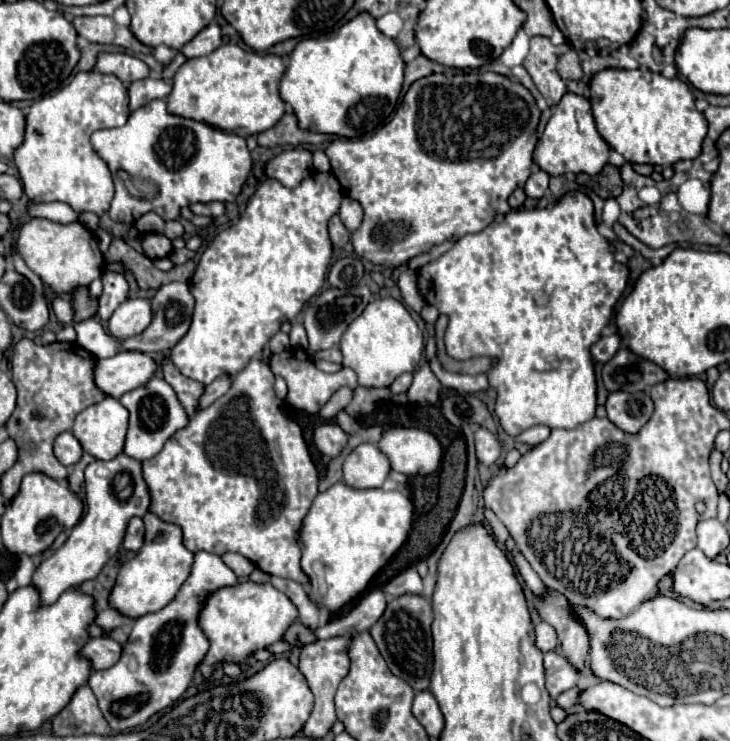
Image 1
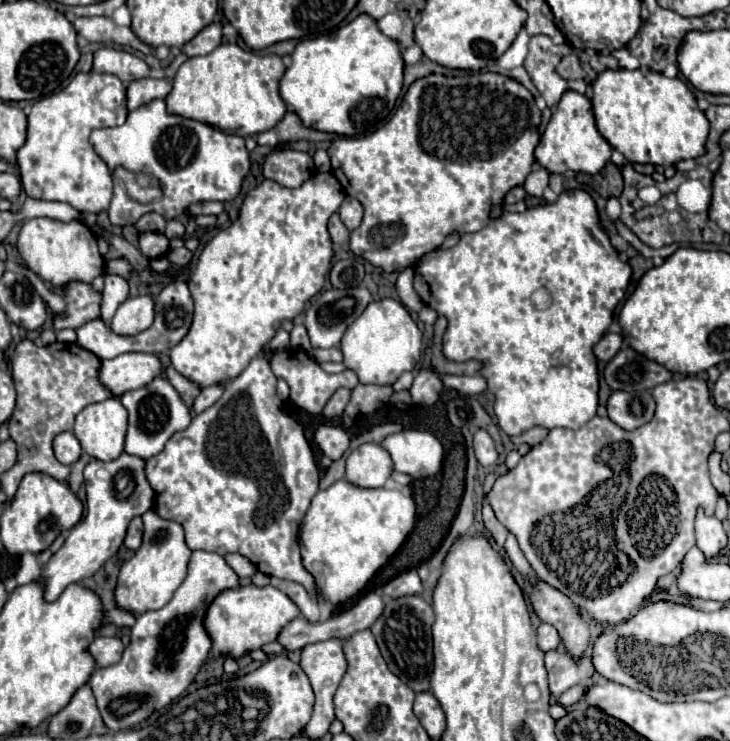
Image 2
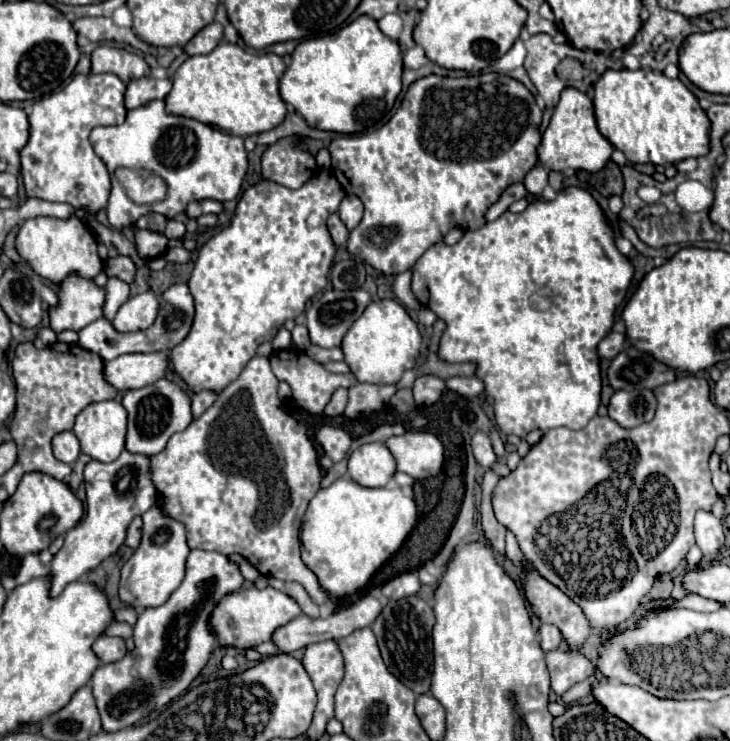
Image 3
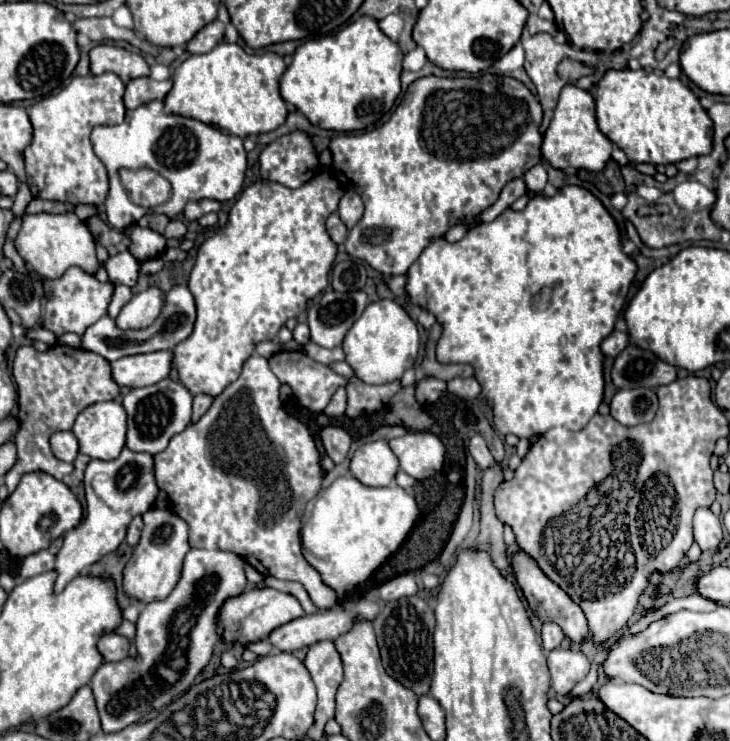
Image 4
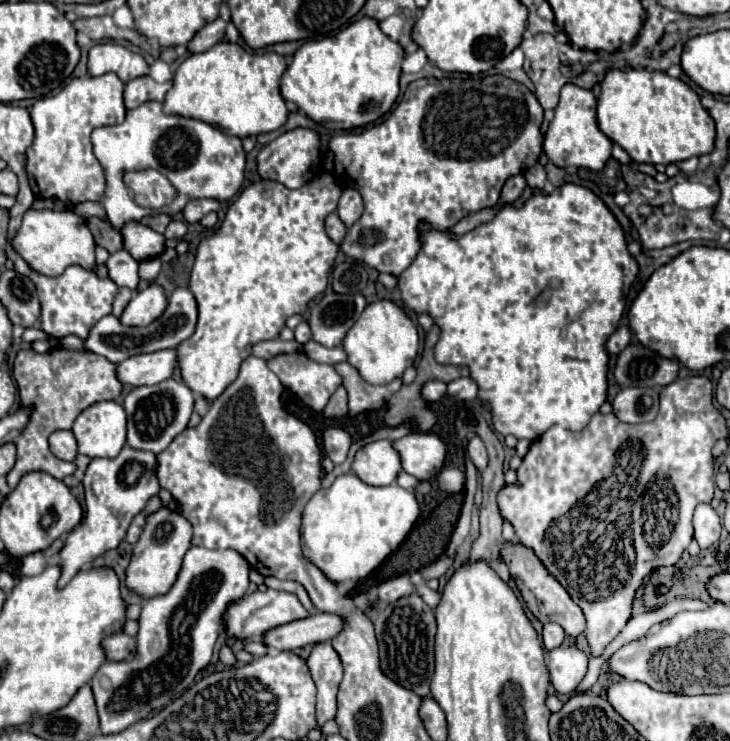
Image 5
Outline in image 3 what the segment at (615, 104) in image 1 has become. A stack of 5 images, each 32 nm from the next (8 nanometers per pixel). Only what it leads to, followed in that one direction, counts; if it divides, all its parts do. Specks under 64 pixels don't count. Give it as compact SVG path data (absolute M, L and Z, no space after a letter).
M606 70L594 84L594 114L600 134L610 140L614 148L624 152L630 164L676 164L686 158L700 158L708 154L710 120L698 106L696 96L676 78L666 78L654 70Z

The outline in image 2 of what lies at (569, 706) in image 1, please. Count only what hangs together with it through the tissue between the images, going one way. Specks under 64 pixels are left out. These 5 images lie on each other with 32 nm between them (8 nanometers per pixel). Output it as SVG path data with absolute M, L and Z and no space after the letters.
M572 686L570 690L566 690L560 698L558 698L558 704L562 704L566 710L572 710L584 696L586 688L584 686Z

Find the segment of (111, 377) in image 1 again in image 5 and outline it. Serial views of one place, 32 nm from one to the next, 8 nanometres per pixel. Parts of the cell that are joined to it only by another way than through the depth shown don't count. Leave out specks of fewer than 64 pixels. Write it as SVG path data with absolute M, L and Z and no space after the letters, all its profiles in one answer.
M176 350L136 354L116 364L116 378L126 386L152 386L172 376Z

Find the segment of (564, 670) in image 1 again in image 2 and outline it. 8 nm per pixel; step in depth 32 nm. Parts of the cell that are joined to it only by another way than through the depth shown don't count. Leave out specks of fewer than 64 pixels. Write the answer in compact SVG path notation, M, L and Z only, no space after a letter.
M558 650L546 652L546 670L548 670L548 688L554 698L558 698L562 692L594 674L592 662L588 658L574 662L568 654Z

